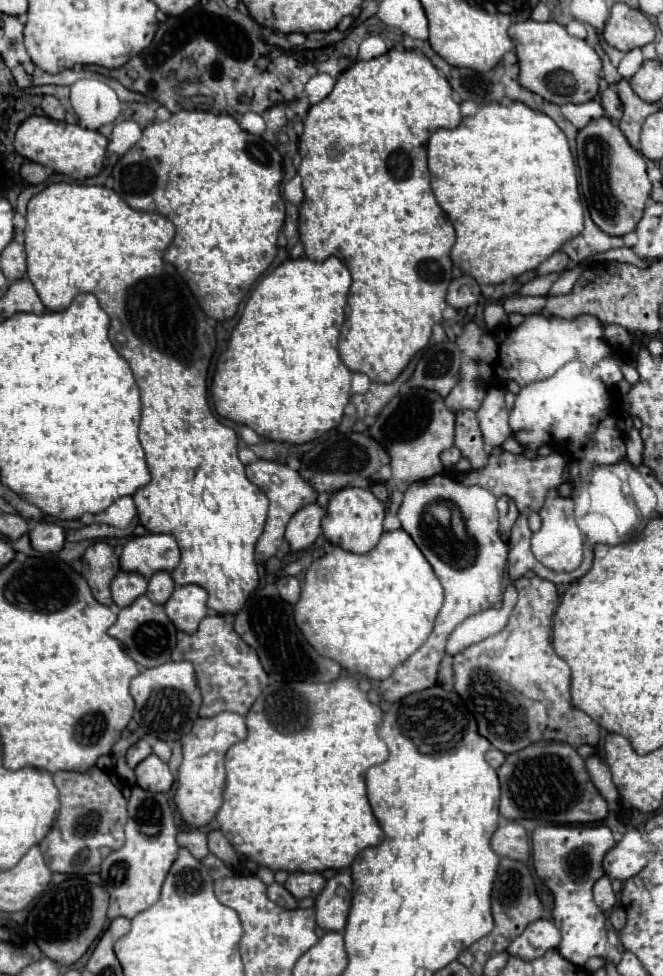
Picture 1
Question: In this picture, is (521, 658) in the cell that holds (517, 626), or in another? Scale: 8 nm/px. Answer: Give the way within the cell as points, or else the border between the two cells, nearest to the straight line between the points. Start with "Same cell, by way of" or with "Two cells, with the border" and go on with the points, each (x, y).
Same cell, by way of (524, 658)

